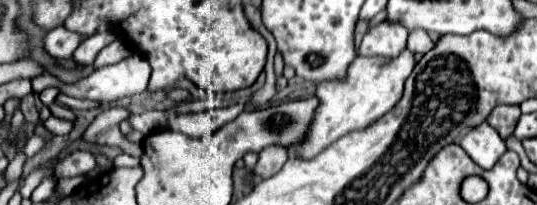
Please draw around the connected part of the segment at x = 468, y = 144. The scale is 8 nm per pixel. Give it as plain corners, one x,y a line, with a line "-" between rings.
480,124
472,128
460,142
460,146
466,150
466,154
480,166
480,168
492,168
498,158
506,152
506,144
500,138
500,134
488,124

